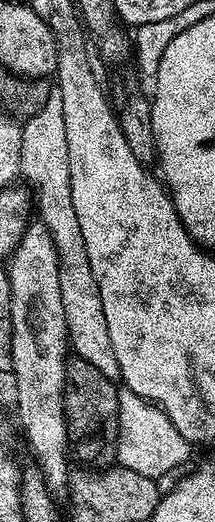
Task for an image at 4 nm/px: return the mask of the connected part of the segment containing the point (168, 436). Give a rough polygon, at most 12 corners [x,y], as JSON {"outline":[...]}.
{"outline":[[117,398],[116,464],[162,479],[189,457],[171,419]]}

